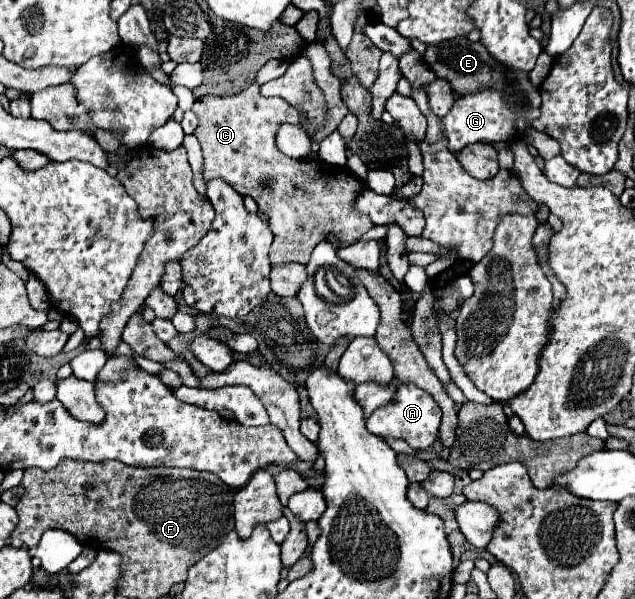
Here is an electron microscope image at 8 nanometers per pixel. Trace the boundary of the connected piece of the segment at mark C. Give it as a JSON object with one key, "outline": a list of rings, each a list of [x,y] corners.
{"outline":[[[251,84],[249,88],[241,90],[235,96],[203,96],[193,104],[193,112],[199,118],[199,126],[195,130],[195,136],[203,148],[203,176],[205,180],[211,178],[223,178],[229,186],[233,186],[241,196],[251,196],[259,210],[267,214],[269,228],[273,232],[273,244],[269,250],[271,264],[283,264],[283,262],[299,262],[307,264],[313,248],[325,240],[327,232],[333,232],[343,244],[355,242],[359,236],[363,236],[373,222],[359,214],[353,206],[357,194],[363,190],[363,180],[359,180],[351,170],[343,166],[331,166],[321,160],[293,160],[285,154],[281,154],[275,146],[275,132],[279,124],[291,122],[299,124],[301,114],[289,106],[281,98],[265,98],[259,94],[259,86]]]}

